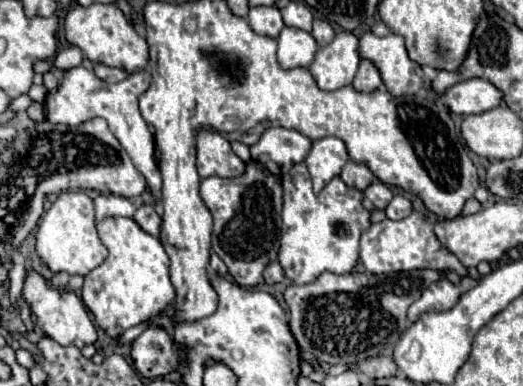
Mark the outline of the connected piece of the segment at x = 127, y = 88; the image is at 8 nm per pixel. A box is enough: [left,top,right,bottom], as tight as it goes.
[45,60,161,200]

